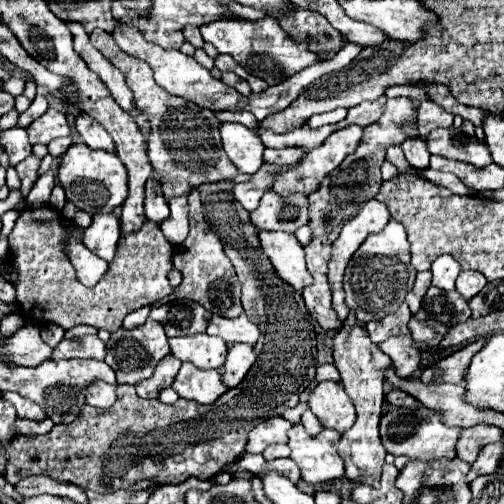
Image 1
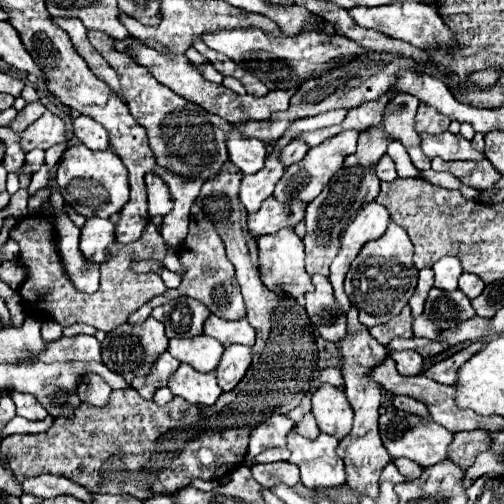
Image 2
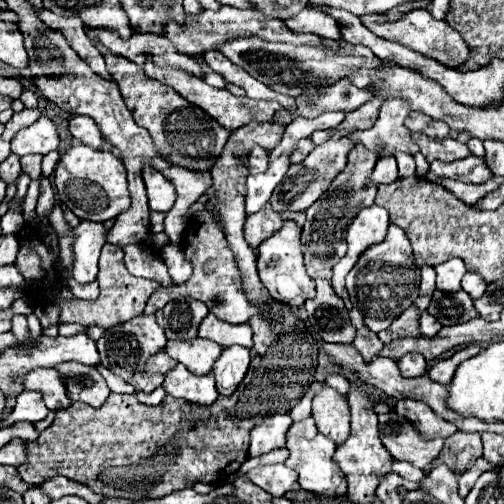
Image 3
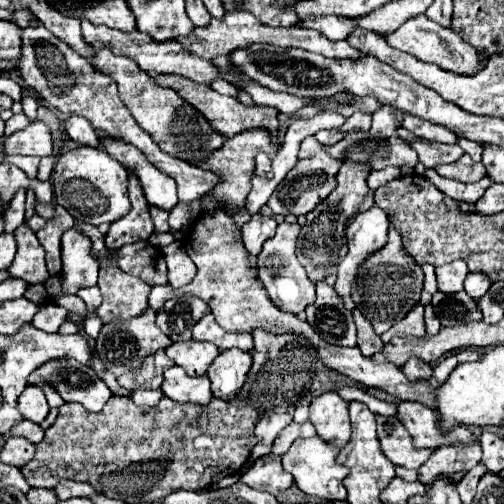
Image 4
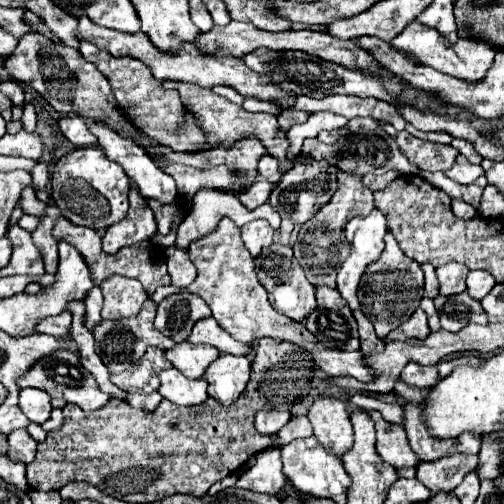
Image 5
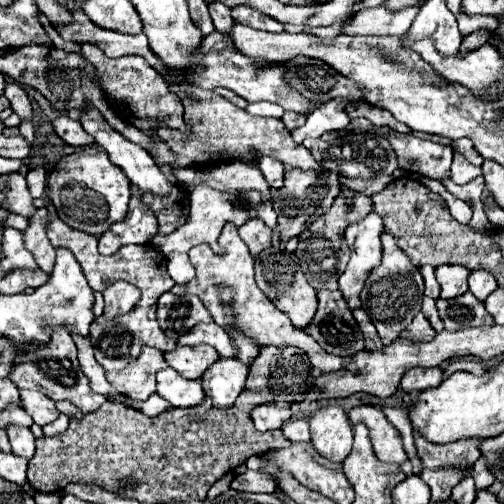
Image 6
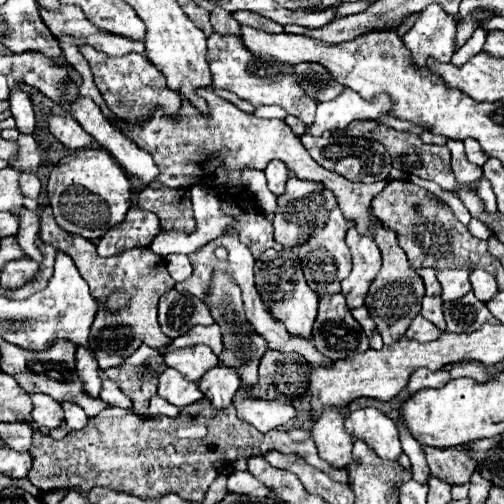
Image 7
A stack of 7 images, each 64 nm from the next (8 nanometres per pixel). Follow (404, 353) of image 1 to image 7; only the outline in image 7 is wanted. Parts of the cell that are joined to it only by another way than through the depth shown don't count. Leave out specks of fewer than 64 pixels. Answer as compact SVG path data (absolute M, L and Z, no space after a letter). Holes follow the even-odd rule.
M420 368L412 374L410 382L408 382L408 392L414 394L418 390L424 390L424 388L442 388L444 384L448 384L450 380L450 374L448 370L438 370L438 372L432 372L428 368Z

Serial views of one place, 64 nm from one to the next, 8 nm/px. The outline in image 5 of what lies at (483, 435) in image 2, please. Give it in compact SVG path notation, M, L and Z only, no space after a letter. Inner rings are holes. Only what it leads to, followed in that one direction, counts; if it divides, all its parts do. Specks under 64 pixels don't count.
M448 456L448 460L434 460L432 464L420 464L416 478L426 488L430 488L432 494L452 492L464 480L464 476L476 468L476 462L478 462L478 456Z

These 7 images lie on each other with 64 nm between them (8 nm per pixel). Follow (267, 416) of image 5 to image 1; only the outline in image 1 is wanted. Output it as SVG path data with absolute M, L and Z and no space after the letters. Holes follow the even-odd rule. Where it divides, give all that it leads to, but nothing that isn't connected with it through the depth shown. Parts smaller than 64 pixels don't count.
M280 416L276 418L268 418L264 422L260 422L250 434L248 434L248 446L246 452L252 454L260 454L264 452L266 446L270 444L286 444L286 432L292 428L292 424Z

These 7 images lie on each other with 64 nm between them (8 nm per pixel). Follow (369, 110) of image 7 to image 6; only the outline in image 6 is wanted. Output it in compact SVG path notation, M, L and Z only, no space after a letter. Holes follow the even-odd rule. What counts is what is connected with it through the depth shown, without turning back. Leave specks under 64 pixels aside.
M332 100L316 108L304 126L292 132L292 138L300 144L304 138L320 138L324 132L338 132L350 124L350 116L344 108L346 100Z

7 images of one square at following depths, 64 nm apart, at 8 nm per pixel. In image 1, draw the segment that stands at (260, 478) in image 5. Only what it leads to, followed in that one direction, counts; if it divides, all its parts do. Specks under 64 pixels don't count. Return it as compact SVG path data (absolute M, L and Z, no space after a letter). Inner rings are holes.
M278 458L278 460L272 460L272 462L268 462L266 468L268 468L268 472L274 470L274 472L286 476L292 484L296 484L296 482L300 480L300 468L298 468L290 458Z

